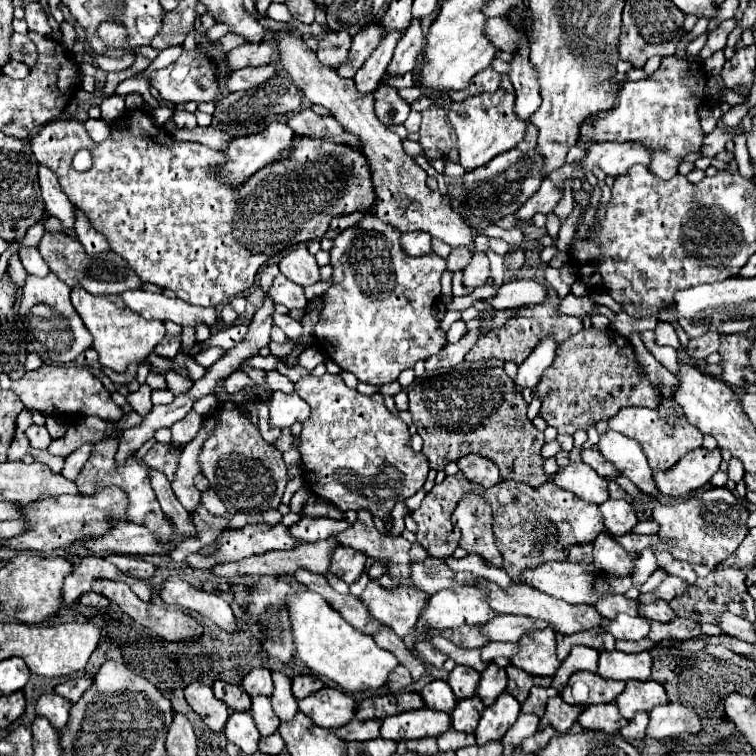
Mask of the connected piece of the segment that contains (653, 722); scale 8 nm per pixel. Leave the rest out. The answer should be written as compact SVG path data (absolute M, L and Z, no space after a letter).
M668 703L650 711L650 723L646 731L652 739L678 737L682 733L696 735L700 731L700 717L686 705Z

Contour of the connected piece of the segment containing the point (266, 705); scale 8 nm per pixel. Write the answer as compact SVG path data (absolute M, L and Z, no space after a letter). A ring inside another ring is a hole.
M252 697L252 707L250 707L250 713L256 721L256 727L260 731L260 735L270 735L270 733L276 733L278 725L280 725L280 719L276 717L272 705L270 705L270 699L268 697Z

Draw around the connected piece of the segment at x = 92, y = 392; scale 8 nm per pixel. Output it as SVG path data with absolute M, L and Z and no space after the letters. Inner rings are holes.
M42 365L36 371L26 371L22 379L12 383L12 391L28 409L46 411L48 415L96 415L100 419L118 419L120 407L112 401L110 391L100 383L96 375L80 367L60 367L60 365Z

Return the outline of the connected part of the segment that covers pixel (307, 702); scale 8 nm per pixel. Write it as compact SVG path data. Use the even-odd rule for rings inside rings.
M324 687L318 693L298 701L302 713L306 713L320 727L342 727L354 719L356 701L352 695L332 687Z

